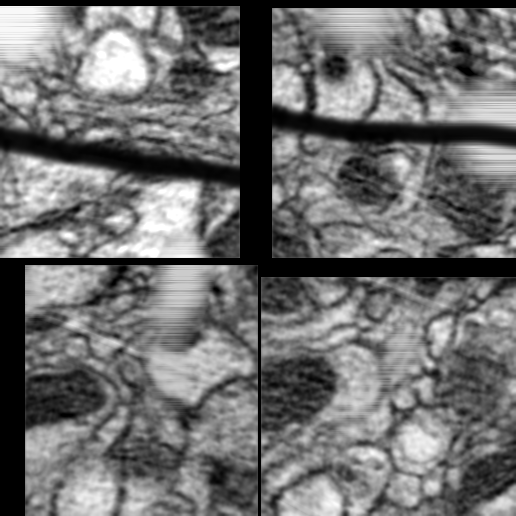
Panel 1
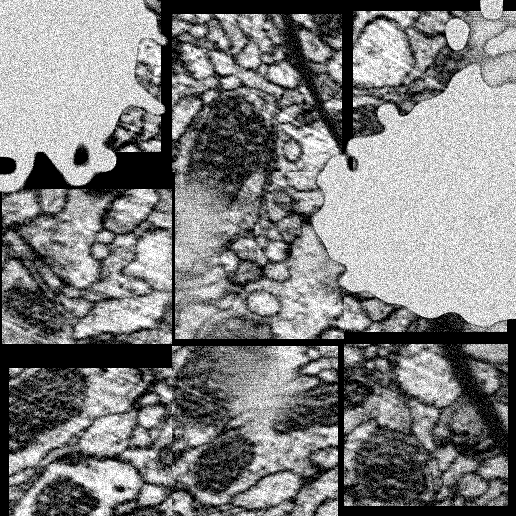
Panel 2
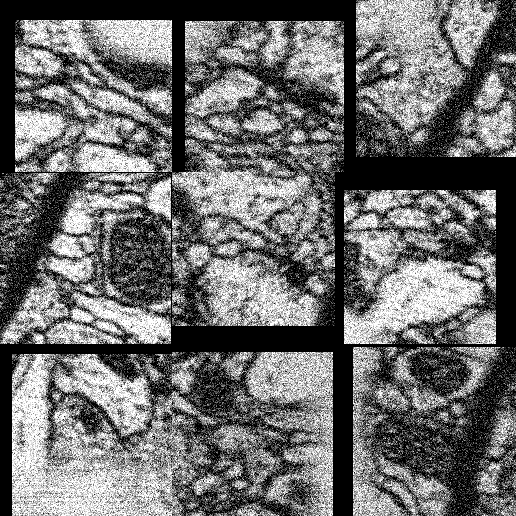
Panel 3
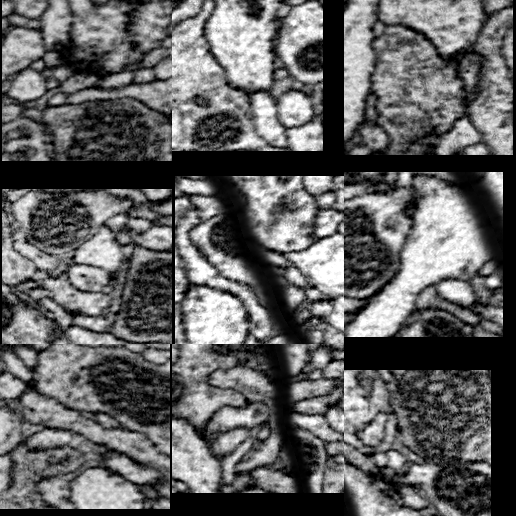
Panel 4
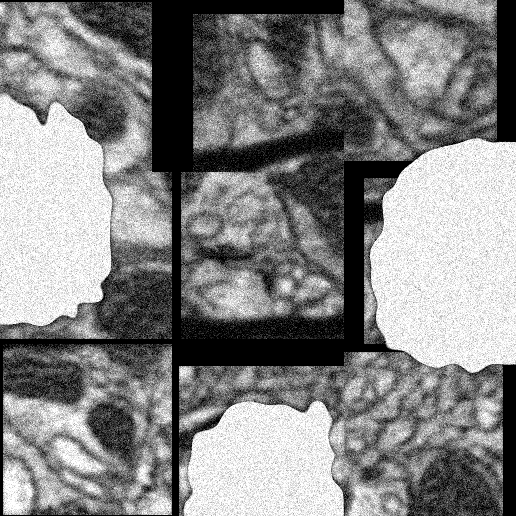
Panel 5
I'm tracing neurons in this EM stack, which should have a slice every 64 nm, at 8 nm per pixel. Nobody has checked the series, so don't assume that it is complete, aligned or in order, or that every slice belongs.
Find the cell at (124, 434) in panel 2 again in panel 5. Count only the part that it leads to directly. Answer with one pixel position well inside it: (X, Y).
(53, 47)

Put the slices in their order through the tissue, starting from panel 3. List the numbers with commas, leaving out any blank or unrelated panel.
3, 4, 1, 5, 2

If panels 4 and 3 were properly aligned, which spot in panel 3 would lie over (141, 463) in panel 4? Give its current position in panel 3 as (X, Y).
(143, 133)

